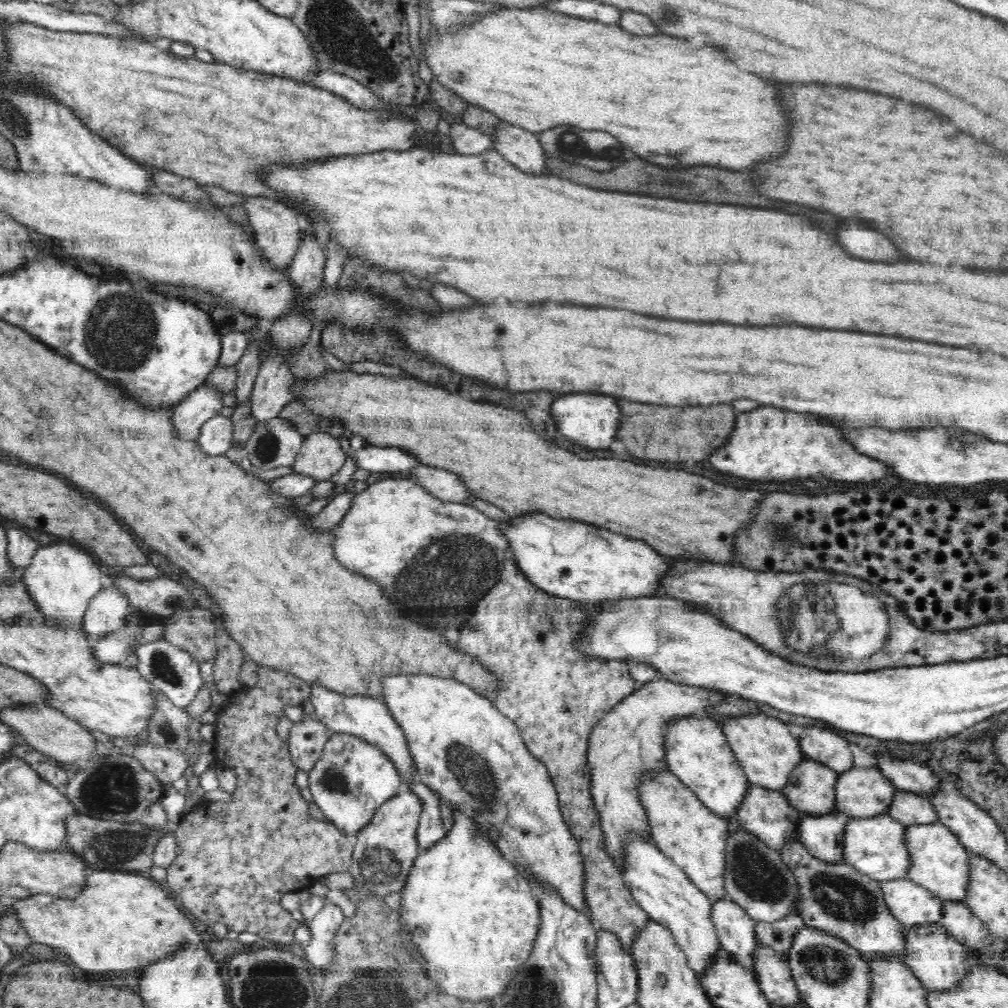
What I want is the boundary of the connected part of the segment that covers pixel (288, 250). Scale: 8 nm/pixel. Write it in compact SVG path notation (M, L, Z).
M264 196L245 197L243 206L249 216L250 226L253 228L255 242L276 268L288 271L292 266L292 259L301 241L300 228L303 225L299 213L287 206L282 200L266 198Z

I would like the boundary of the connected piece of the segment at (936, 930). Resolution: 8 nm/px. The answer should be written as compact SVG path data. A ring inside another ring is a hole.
M941 923L912 925L905 933L905 963L920 979L926 991L947 991L955 988L966 974L964 969L967 947L960 944Z

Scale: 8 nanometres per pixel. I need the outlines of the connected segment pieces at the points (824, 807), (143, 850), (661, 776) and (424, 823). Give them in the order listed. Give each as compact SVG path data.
M805 758L796 766L796 770L792 770L782 792L792 809L800 814L828 816L838 813L835 802L838 776L829 766Z
M71 815L66 822L66 849L92 868L128 872L147 872L153 864L153 852L158 841L169 830L166 828L148 828L140 822L120 823L112 820L100 820L83 816Z
M671 771L646 774L638 784L639 801L648 816L651 838L660 851L671 858L688 876L688 879L713 902L727 898L724 887L725 844L729 835L725 818L714 814Z
M399 774L399 776L402 789L414 792L423 802L423 810L415 837L419 843L420 850L430 848L430 846L440 842L447 835L447 830L442 825L442 817L440 817L440 808L443 805L440 801L440 795L422 784L418 778L406 783L402 774Z

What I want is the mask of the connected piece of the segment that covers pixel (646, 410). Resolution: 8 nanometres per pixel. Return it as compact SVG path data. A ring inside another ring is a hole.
M618 400L620 406L620 430L618 440L624 440L626 448L652 462L688 462L688 458L708 458L712 450L724 446L732 432L734 412L730 404L720 406L648 406L630 400Z

